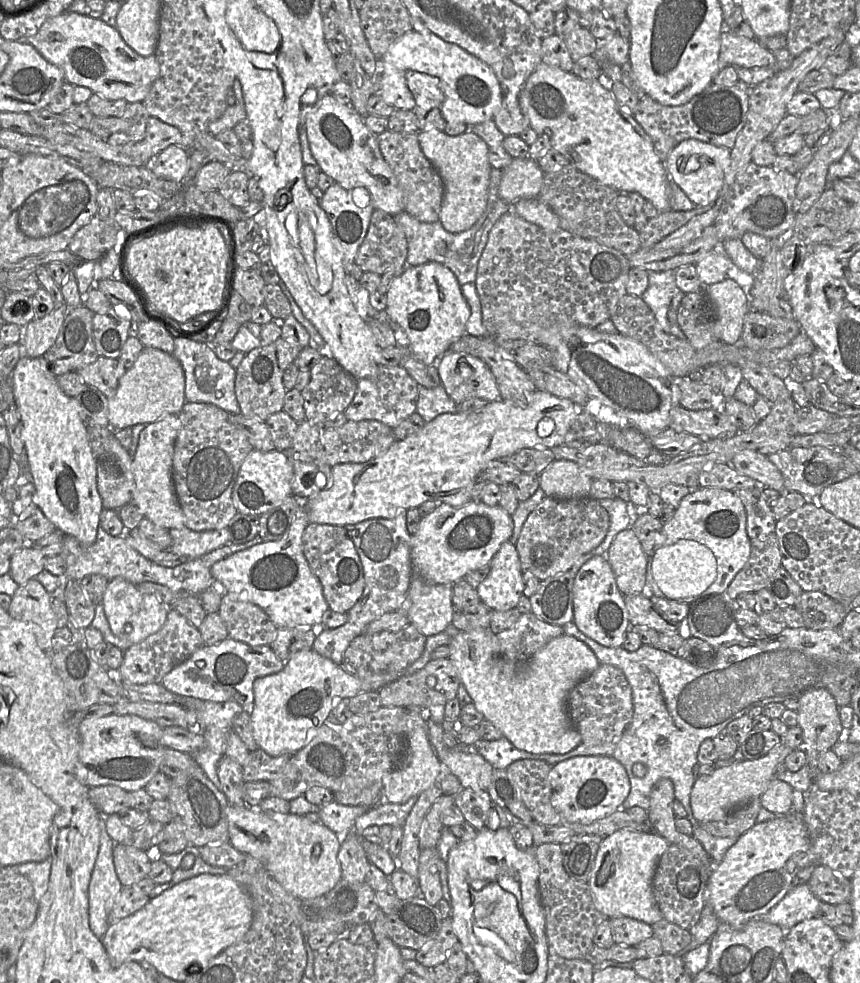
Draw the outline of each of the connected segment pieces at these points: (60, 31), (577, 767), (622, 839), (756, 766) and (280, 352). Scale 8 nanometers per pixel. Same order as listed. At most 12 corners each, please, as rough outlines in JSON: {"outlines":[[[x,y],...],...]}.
{"outlines":[[[66,11],[29,42],[65,82],[143,102],[161,76],[116,27]],[[603,755],[551,767],[553,808],[590,823],[617,811],[631,788]],[[656,832],[604,837],[588,880],[609,919],[664,919],[653,877]],[[791,748],[698,776],[690,795],[699,823],[721,821],[760,798]],[[280,337],[245,354],[235,394],[243,415],[283,410],[283,372],[301,349]]]}

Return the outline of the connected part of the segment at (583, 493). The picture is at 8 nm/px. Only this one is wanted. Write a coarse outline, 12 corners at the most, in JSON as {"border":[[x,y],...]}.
{"border":[[554,460],[539,479],[546,497],[590,497],[593,479]]}

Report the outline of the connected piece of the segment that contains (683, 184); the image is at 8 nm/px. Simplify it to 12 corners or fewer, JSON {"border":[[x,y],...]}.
{"border":[[687,139],[664,163],[697,207],[714,202],[730,150]]}

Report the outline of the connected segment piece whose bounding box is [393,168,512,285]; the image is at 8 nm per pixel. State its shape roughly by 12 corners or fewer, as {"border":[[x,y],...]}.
{"border":[[491,168],[485,211],[464,232],[440,221],[393,216],[406,236],[407,265],[438,262],[460,285],[475,284],[489,233],[512,209]]}

